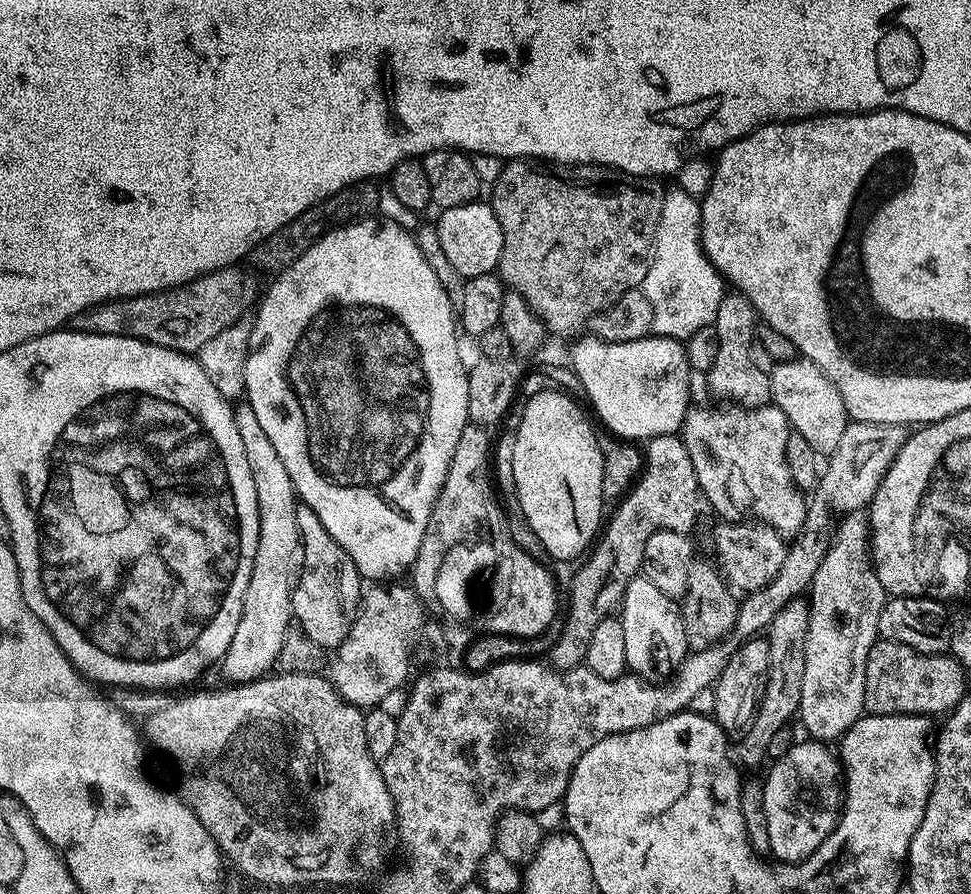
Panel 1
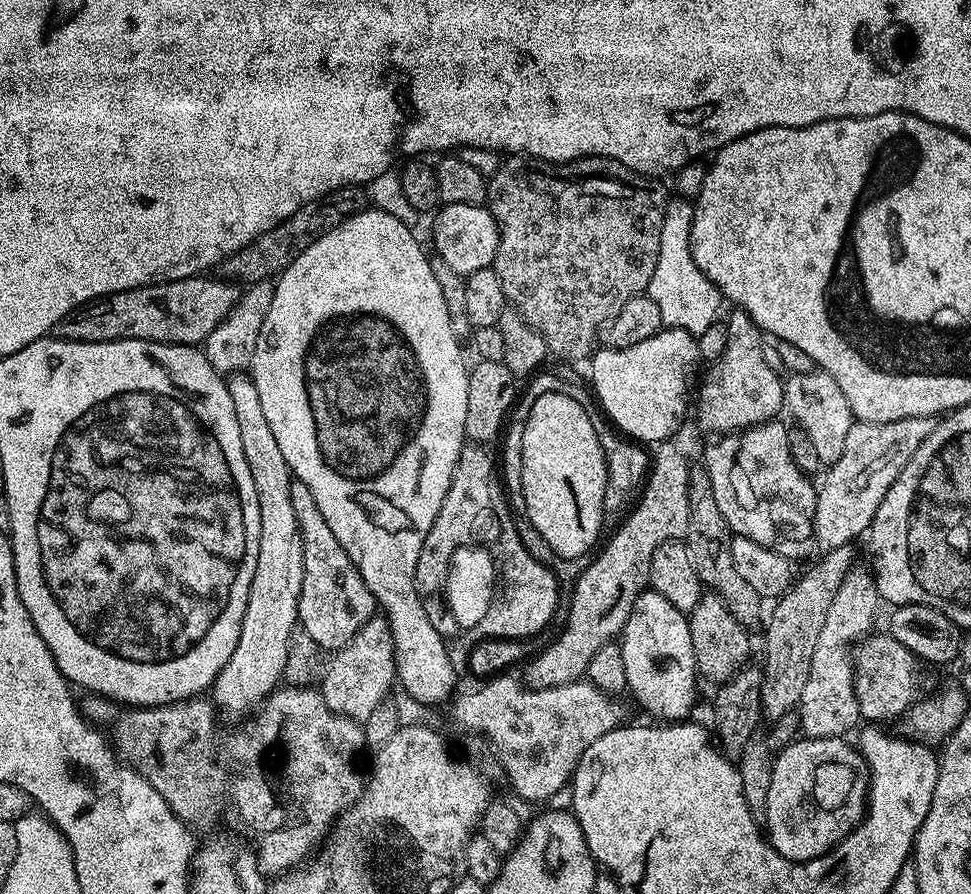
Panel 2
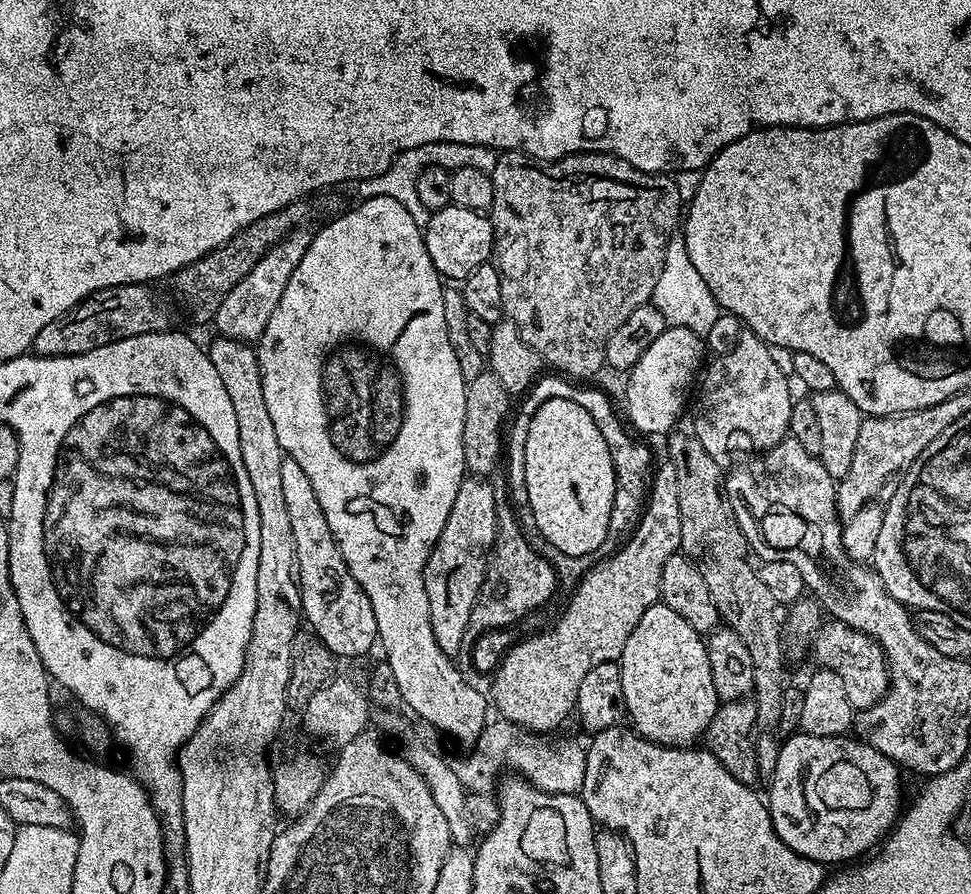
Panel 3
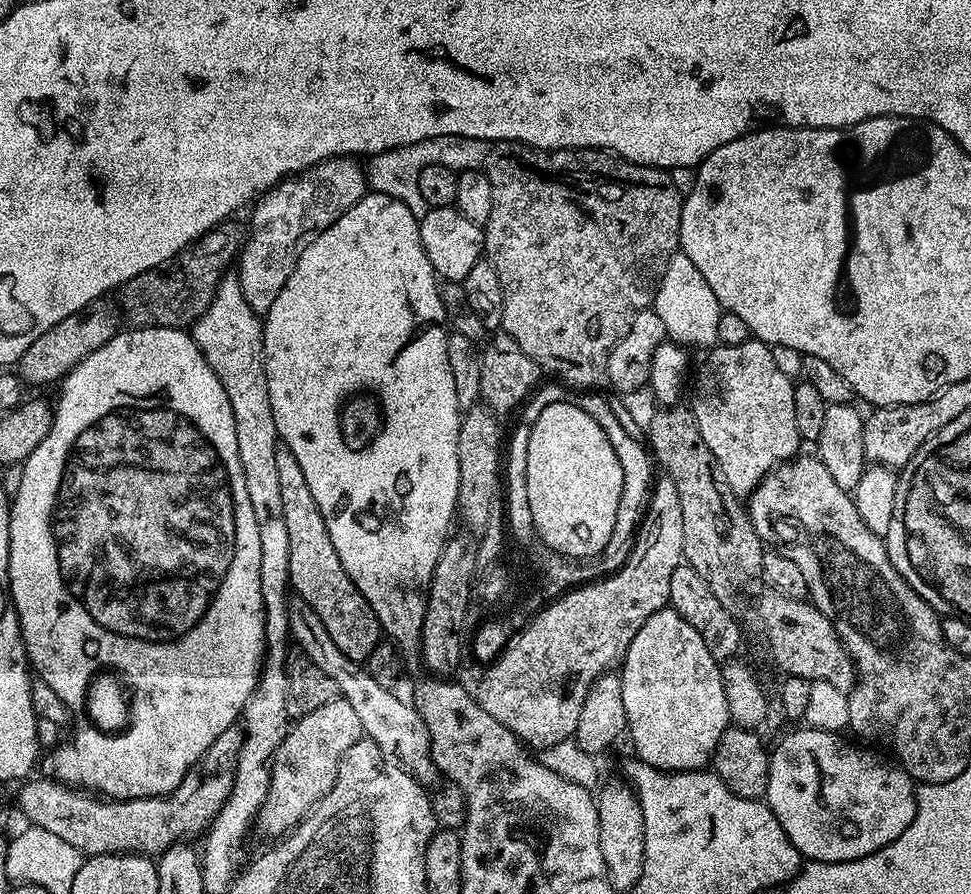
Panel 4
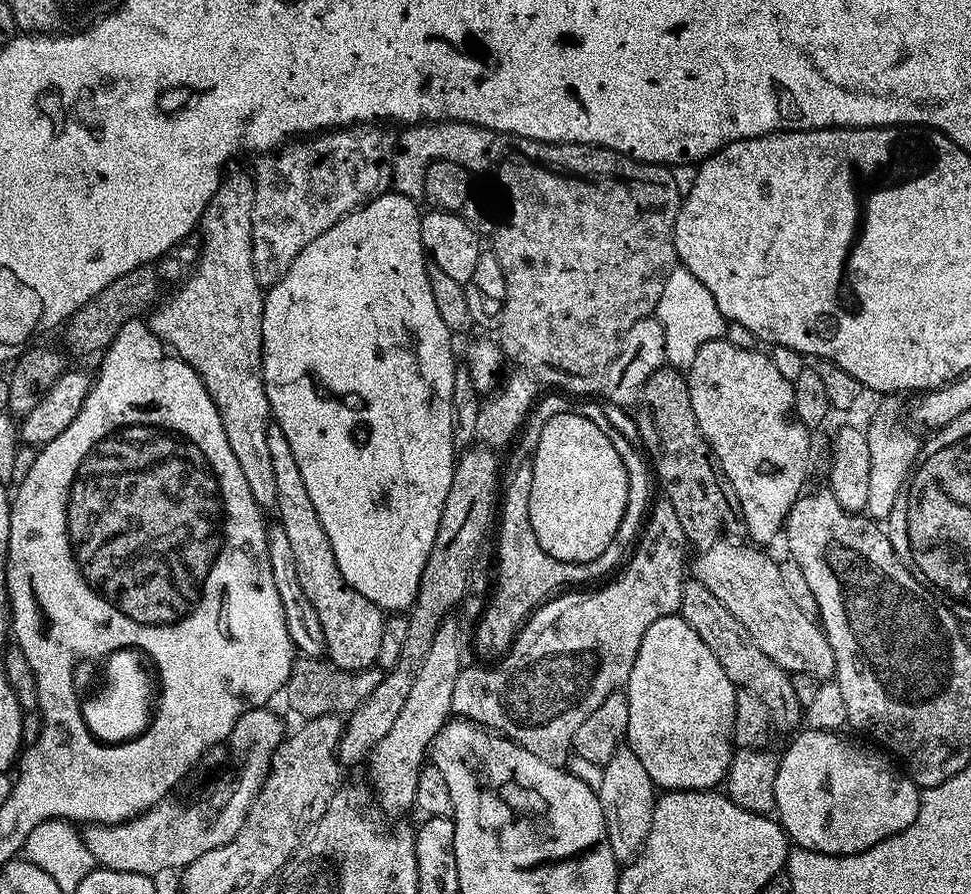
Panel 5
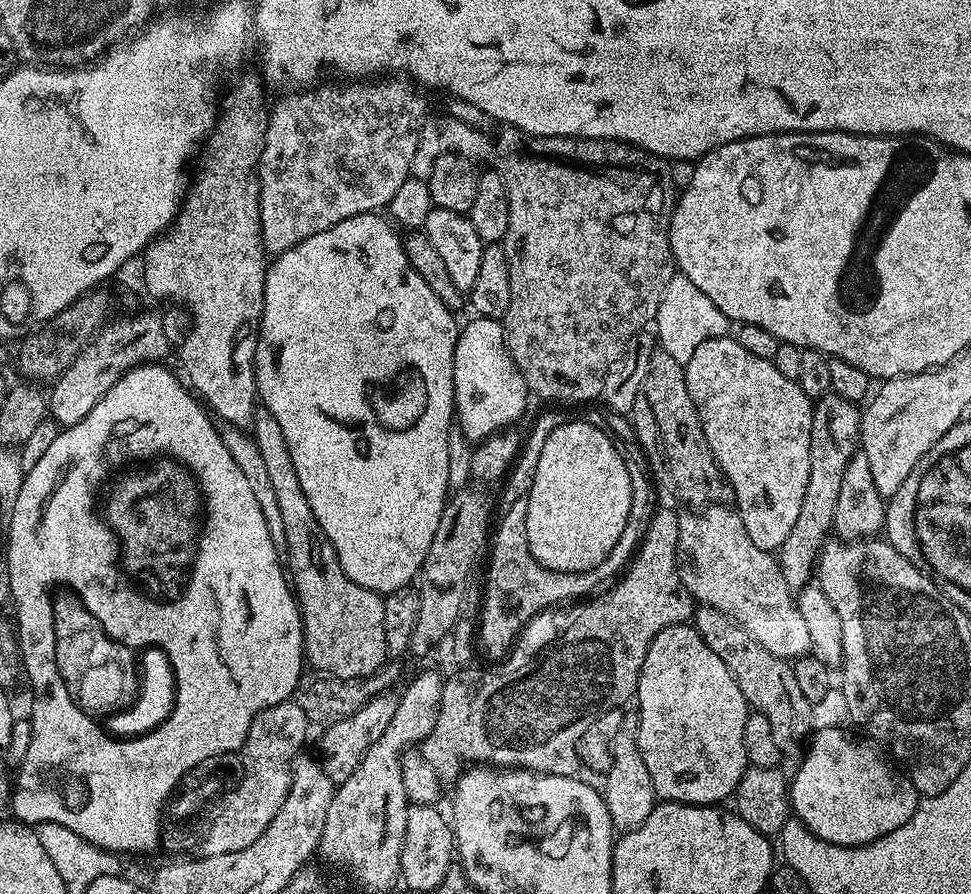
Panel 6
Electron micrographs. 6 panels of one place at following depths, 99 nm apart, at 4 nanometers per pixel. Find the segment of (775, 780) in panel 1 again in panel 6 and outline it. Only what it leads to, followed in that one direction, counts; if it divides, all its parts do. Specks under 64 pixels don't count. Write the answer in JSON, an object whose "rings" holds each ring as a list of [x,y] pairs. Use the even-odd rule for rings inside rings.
{"rings":[[[843,727],[831,728],[811,737],[806,751],[799,757],[796,773],[791,773],[788,798],[791,815],[815,836],[853,848],[874,842],[910,822],[916,813],[918,793],[907,775],[887,759],[884,761],[871,743],[855,740],[844,731]]]}

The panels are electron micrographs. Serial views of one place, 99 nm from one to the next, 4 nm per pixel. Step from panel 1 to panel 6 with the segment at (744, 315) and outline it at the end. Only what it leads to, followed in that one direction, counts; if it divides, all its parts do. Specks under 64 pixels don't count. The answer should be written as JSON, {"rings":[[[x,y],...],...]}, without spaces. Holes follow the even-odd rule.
{"rings":[[[731,335],[719,336],[710,342],[702,342],[698,350],[690,357],[690,362],[684,365],[686,374],[686,386],[690,390],[690,398],[698,410],[698,418],[702,422],[702,434],[706,434],[706,442],[714,454],[720,469],[724,471],[724,477],[732,488],[734,507],[742,518],[742,526],[746,526],[746,534],[750,534],[750,542],[762,550],[775,553],[786,542],[790,530],[794,530],[794,521],[798,518],[798,509],[802,507],[802,498],[806,494],[806,482],[810,482],[810,426],[812,425],[812,409],[814,401],[796,385],[795,380],[784,377],[774,366],[771,360],[766,358],[754,358],[750,350],[745,350]]]}

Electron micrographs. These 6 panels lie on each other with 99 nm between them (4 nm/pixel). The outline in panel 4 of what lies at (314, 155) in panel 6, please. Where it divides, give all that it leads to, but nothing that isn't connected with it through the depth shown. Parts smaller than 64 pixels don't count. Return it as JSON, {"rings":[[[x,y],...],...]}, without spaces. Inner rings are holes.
{"rings":[[[337,156],[335,160],[325,160],[315,168],[307,168],[299,176],[280,181],[255,201],[251,209],[252,229],[247,229],[246,243],[238,257],[242,298],[246,298],[252,312],[263,314],[274,306],[278,290],[282,290],[282,286],[286,286],[286,278],[294,274],[300,249],[313,236],[334,226],[342,214],[346,214],[359,200],[365,199],[368,191],[368,177],[361,161]]]}

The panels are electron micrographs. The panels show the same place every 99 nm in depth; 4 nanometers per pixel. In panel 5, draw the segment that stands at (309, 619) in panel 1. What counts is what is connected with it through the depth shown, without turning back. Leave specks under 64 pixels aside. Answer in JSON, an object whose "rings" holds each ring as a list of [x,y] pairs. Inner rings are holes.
{"rings":[[[275,422],[269,423],[266,443],[270,458],[274,458],[274,482],[278,482],[274,512],[280,515],[277,516],[278,522],[286,530],[286,539],[290,541],[294,566],[298,566],[298,582],[302,582],[306,598],[310,598],[310,602],[314,602],[314,610],[318,610],[327,659],[333,668],[340,668],[343,672],[363,672],[365,668],[373,667],[378,658],[385,613],[374,602],[362,598],[358,590],[348,587],[342,579],[342,570],[338,570],[330,538],[326,538],[326,530],[322,530],[322,522],[318,522],[318,510],[314,510],[306,482],[302,482],[302,470],[298,470],[298,462],[294,462],[286,434],[282,434]]]}

